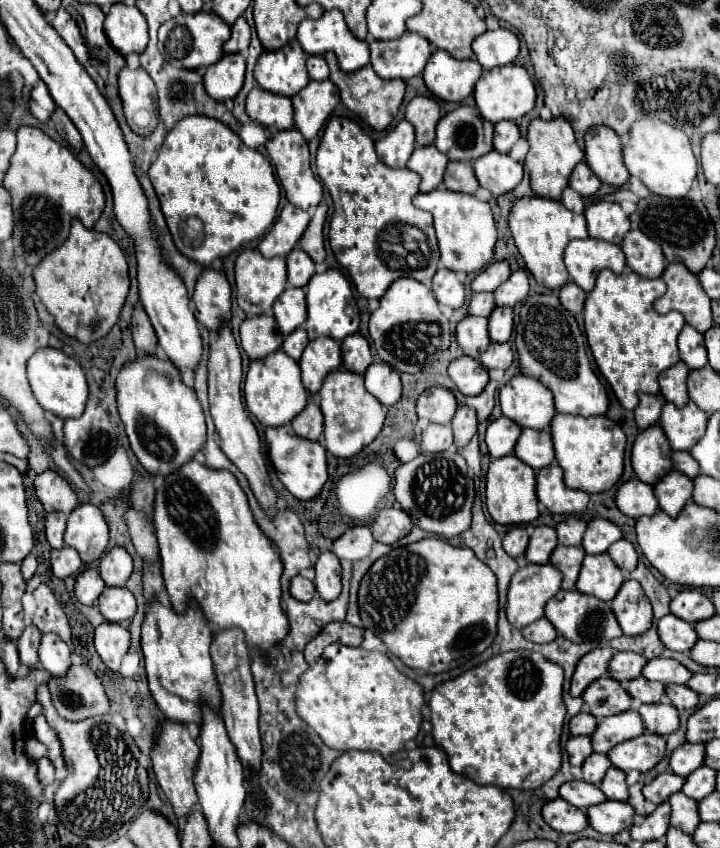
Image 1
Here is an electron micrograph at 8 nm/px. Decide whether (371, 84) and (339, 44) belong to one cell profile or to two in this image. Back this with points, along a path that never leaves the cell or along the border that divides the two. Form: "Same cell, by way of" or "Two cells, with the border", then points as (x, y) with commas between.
Two cells, with the border (323, 56), (327, 51), (333, 52), (337, 56), (341, 69), (347, 73), (364, 69), (370, 64)

